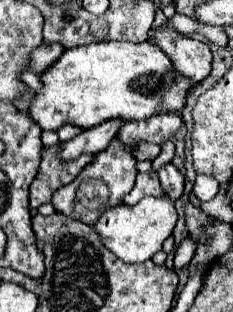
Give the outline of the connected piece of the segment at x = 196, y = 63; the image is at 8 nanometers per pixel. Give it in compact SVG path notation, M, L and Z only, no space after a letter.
M171 24L155 28L153 40L173 60L175 70L179 74L191 78L193 84L199 84L209 74L212 53L207 44L197 42L197 40L177 32Z

